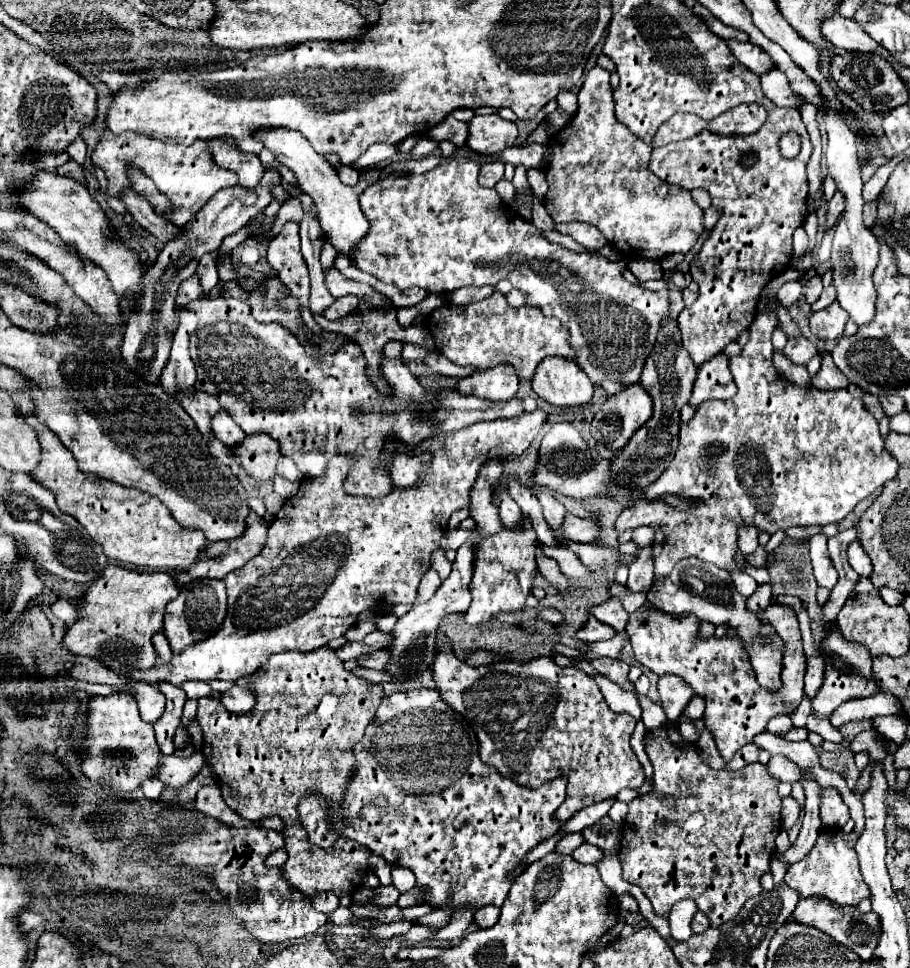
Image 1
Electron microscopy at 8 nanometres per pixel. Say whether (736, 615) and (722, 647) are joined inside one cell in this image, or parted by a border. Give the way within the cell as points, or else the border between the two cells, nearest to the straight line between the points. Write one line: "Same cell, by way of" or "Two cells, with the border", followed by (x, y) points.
Two cells, with the border (737, 635), (746, 643), (747, 651), (751, 654), (752, 668), (756, 673), (757, 681), (762, 685)

